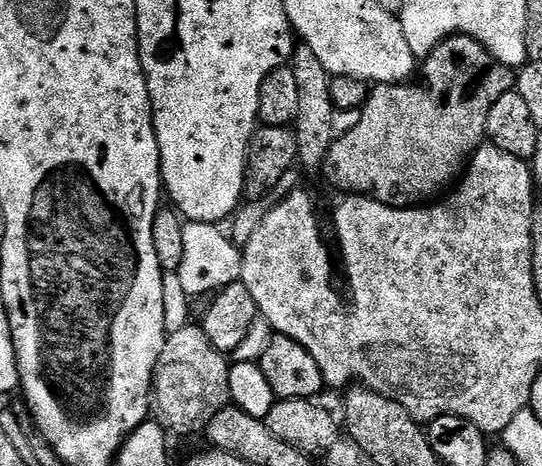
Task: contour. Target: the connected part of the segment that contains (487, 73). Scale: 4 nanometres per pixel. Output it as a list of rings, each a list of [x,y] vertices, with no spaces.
[[[459,35],[448,37],[434,51],[430,51],[428,57],[423,58],[422,73],[424,69],[424,85],[412,85],[413,83],[397,83],[395,85],[377,84],[371,90],[366,99],[366,103],[358,110],[356,122],[348,130],[341,132],[336,138],[336,142],[330,147],[330,155],[326,155],[322,166],[322,174],[336,189],[341,189],[344,195],[359,195],[361,197],[372,197],[383,205],[392,205],[396,209],[410,209],[423,206],[431,202],[435,193],[443,194],[465,172],[466,166],[472,159],[472,154],[485,144],[488,132],[486,131],[486,115],[490,115],[490,107],[494,107],[494,102],[502,95],[513,92],[516,83],[516,73],[509,67],[503,65],[498,59],[494,59],[491,51],[485,47],[481,41],[475,41],[473,37],[461,37]]]

